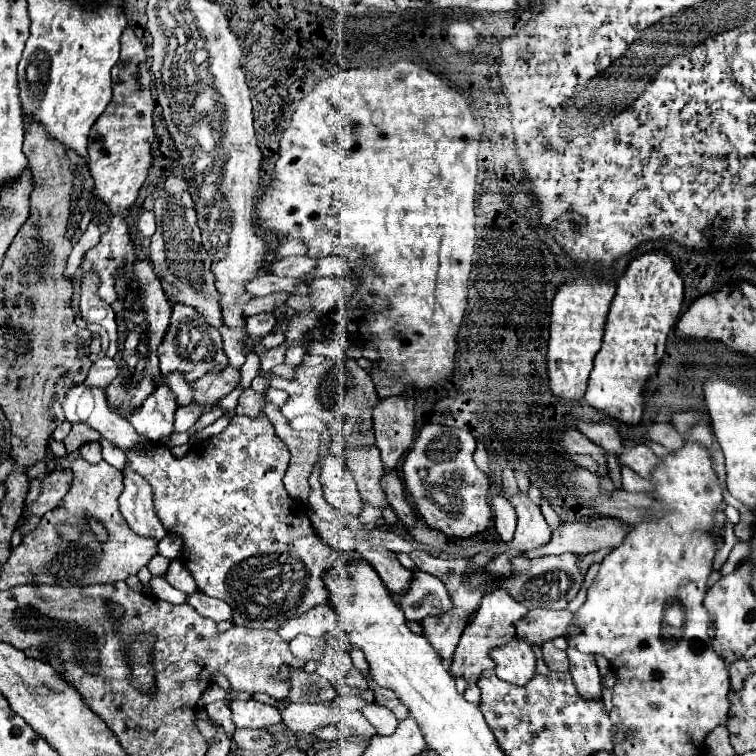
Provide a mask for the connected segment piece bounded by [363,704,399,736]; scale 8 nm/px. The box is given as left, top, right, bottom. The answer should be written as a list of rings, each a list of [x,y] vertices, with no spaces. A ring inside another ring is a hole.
[[[367,704],[365,708],[365,718],[375,726],[375,730],[379,732],[379,734],[391,734],[395,728],[397,728],[397,718],[393,716],[393,712],[391,710],[387,710],[387,708],[383,708],[383,706],[377,706],[377,704]]]

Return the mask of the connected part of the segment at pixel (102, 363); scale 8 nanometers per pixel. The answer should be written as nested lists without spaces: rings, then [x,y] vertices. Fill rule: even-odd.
[[[99,358],[95,360],[95,364],[91,366],[91,372],[85,380],[85,384],[97,386],[97,388],[107,388],[107,384],[111,384],[111,380],[117,376],[117,366],[113,358]]]

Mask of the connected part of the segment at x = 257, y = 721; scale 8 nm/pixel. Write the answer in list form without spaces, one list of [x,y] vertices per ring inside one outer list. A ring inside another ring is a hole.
[[[257,700],[231,702],[231,712],[237,728],[269,728],[281,722],[281,714],[277,708],[261,704]]]

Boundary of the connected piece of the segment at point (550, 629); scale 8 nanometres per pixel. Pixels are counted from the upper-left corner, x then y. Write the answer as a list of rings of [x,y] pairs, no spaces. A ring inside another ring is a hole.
[[[535,608],[515,622],[515,632],[517,632],[517,638],[533,646],[533,644],[543,644],[547,640],[563,636],[569,624],[571,624],[569,610]]]

